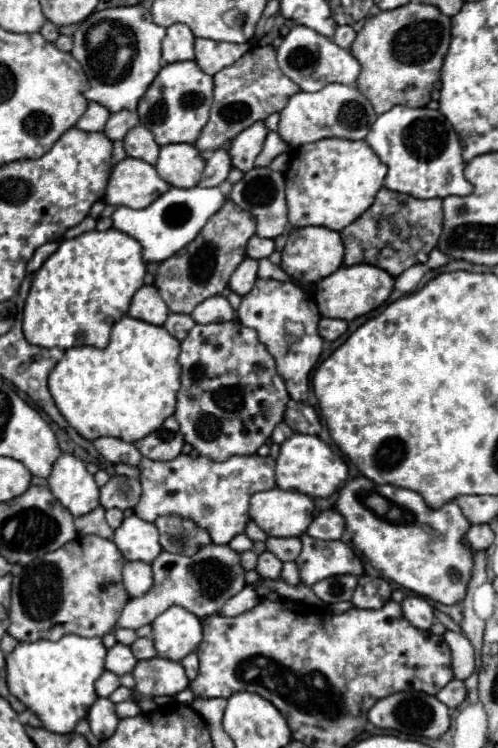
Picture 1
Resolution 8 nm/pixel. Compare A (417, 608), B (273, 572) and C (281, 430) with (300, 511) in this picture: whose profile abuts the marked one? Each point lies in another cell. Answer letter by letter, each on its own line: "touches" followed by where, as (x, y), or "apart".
A: apart
B: apart
C: apart

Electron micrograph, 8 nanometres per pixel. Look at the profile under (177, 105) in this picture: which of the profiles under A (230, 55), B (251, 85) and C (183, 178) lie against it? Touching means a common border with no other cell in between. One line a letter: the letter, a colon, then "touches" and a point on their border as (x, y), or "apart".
A: touches (202, 69)
B: touches (209, 109)
C: touches (177, 142)

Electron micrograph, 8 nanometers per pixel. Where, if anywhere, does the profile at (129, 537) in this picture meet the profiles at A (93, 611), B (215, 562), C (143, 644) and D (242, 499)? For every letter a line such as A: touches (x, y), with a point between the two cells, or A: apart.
A: touches (118, 549)
B: touches (156, 557)
C: apart
D: touches (143, 519)

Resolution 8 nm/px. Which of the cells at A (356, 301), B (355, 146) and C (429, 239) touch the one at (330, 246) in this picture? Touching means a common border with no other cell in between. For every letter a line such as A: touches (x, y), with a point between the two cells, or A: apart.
A: touches (329, 275)
B: touches (316, 225)
C: touches (343, 247)

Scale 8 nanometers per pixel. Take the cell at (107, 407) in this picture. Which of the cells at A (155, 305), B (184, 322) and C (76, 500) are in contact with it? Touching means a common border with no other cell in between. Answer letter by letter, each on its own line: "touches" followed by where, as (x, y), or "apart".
A: touches (143, 321)
B: touches (170, 334)
C: apart

